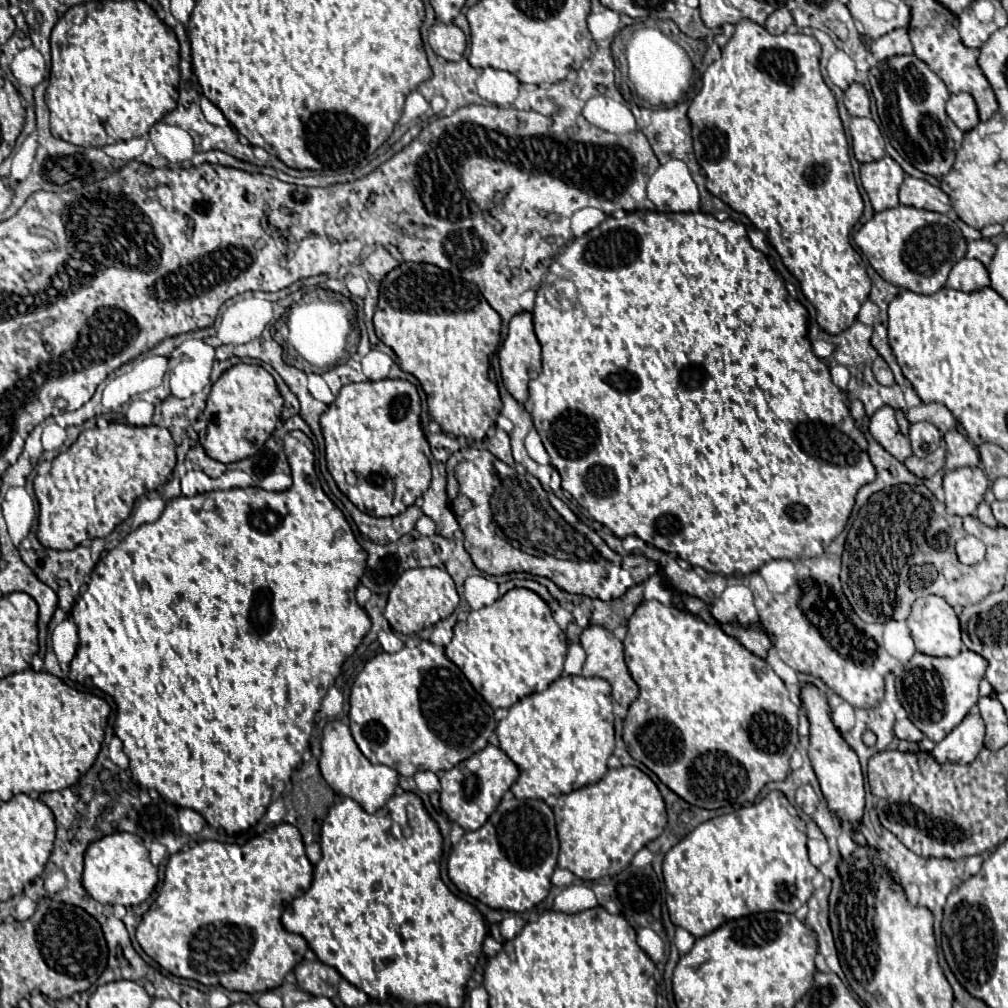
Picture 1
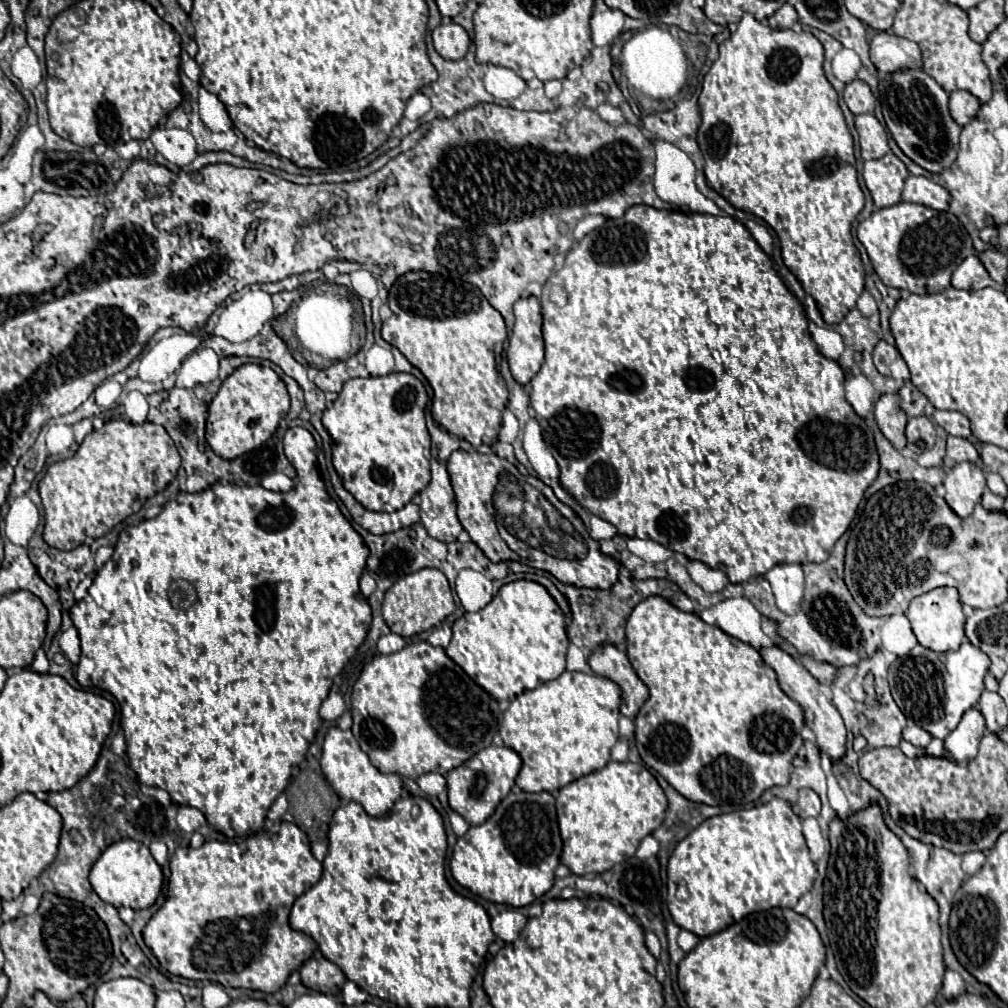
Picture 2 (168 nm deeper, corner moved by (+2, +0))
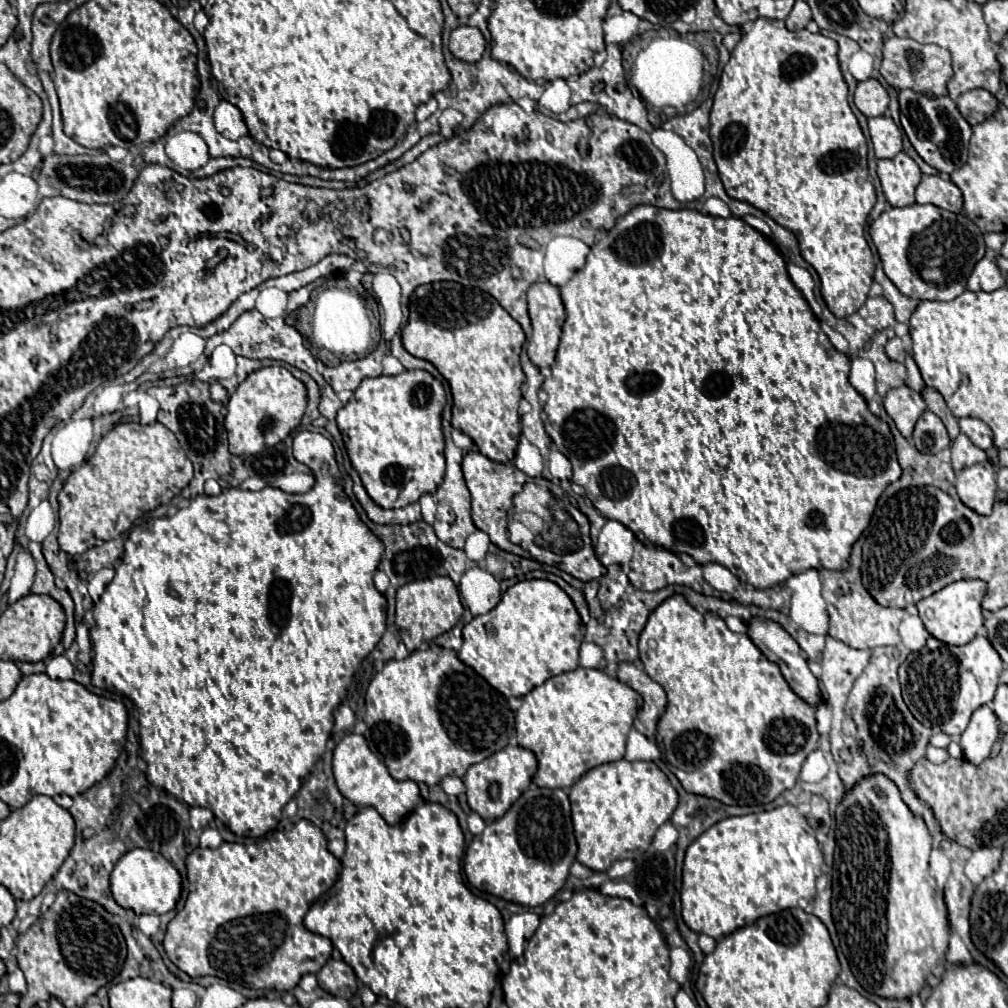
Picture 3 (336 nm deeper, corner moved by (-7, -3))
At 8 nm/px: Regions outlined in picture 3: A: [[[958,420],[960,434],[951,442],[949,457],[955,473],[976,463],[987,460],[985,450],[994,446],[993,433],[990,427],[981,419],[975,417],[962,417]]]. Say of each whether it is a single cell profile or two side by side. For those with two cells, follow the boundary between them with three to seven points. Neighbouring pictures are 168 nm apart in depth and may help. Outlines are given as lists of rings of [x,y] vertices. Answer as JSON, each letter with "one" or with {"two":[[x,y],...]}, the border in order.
{"A":{"two":[[960,432],[972,441],[984,450]]}}

